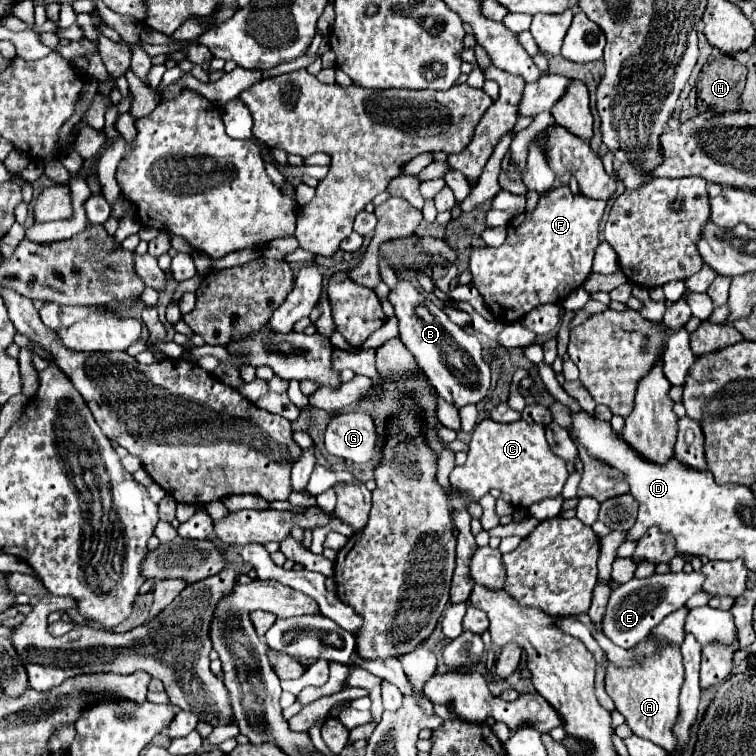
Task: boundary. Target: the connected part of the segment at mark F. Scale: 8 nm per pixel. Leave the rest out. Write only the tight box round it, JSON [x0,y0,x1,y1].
[469,185,605,325]

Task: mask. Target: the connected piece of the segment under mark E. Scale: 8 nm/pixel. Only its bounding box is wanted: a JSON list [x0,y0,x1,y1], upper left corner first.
[603,573,705,649]

